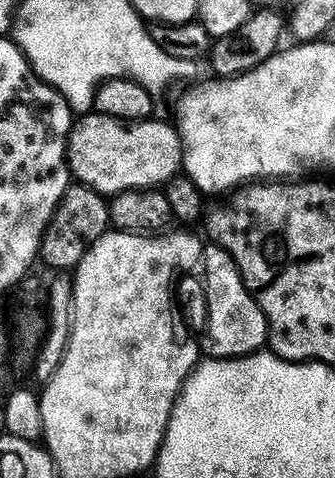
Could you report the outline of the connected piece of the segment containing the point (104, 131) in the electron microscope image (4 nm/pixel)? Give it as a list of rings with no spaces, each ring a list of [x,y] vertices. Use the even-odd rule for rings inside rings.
[[[90,113],[76,123],[69,136],[69,167],[74,179],[80,185],[89,186],[102,196],[116,196],[125,190],[152,190],[168,187],[174,178],[182,173],[184,144],[176,125],[158,120],[126,122],[120,118],[108,118],[106,114]]]

